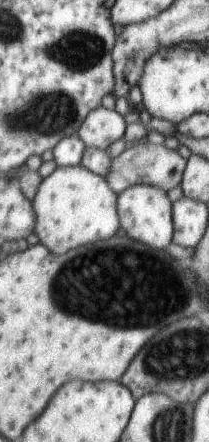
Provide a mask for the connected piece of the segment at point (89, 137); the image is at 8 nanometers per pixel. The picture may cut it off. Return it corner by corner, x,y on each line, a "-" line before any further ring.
99,107
86,115
86,119
83,119
82,125
79,126
77,136
84,146
106,150
113,141
123,137
125,129
122,115
113,109
109,111

